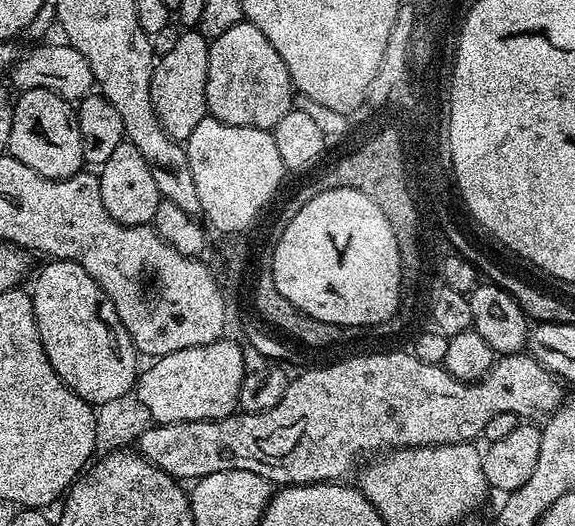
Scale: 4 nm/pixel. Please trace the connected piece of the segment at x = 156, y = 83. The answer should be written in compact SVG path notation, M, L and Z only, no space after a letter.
M198 31L180 32L173 51L162 54L155 62L151 76L151 98L159 122L174 141L185 143L193 135L193 127L208 116L205 79L209 71L209 42Z

